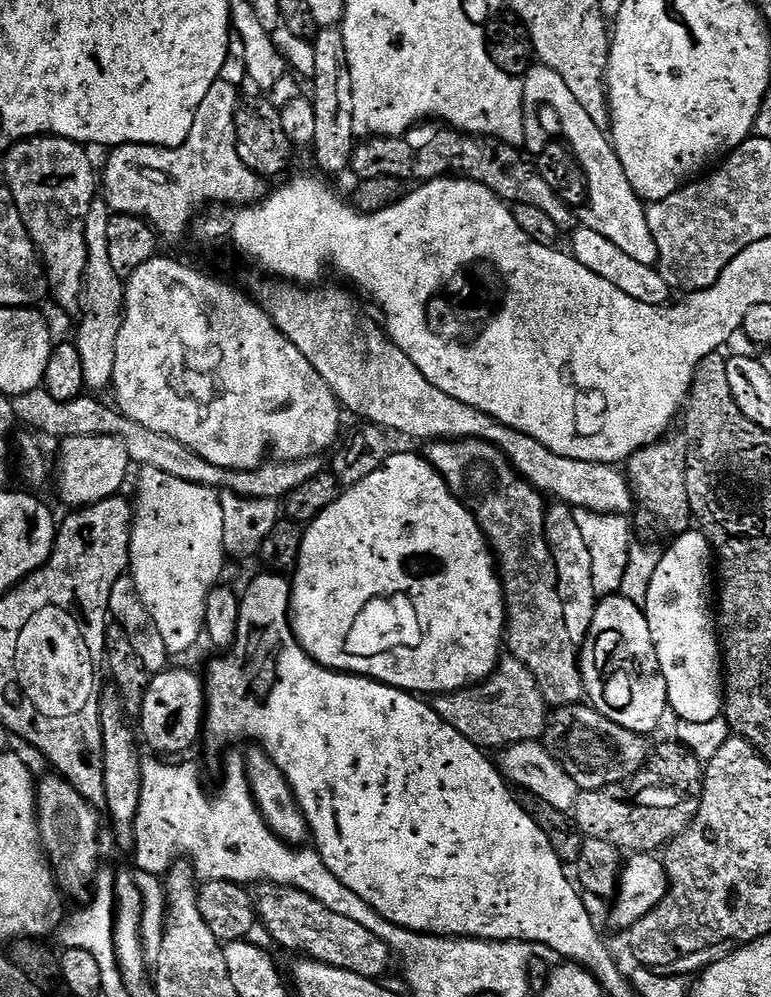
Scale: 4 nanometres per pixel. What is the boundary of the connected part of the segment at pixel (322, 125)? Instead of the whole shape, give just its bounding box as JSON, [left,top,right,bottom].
[310,27,358,172]

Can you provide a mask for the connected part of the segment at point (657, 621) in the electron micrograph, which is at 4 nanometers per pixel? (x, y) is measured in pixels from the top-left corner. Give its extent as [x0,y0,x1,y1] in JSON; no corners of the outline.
[645,530,724,723]

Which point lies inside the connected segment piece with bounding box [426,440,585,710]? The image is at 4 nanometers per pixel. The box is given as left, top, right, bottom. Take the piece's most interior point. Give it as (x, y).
(508, 509)

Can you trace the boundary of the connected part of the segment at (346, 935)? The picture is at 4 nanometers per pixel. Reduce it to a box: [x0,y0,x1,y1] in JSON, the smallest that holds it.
[258,884,394,980]

